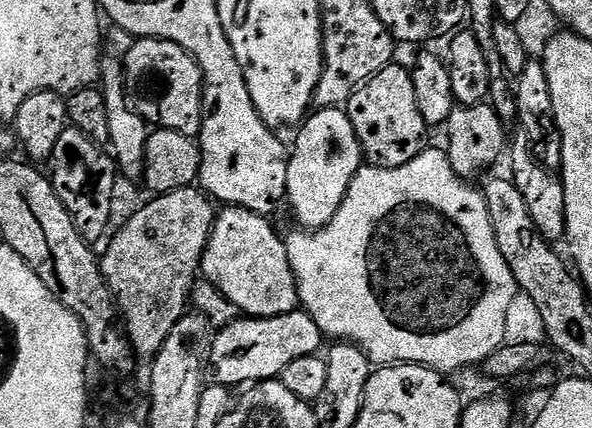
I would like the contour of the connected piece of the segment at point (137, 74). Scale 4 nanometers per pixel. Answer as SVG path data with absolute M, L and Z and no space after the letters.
M140 37L124 56L126 95L130 105L151 126L197 138L202 131L204 82L194 56L174 41Z

